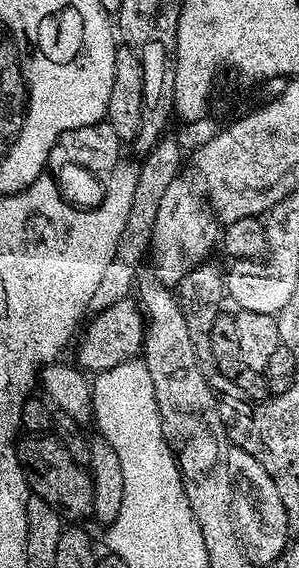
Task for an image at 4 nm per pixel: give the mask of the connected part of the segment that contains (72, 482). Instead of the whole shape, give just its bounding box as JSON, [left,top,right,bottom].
[17,434,94,521]

